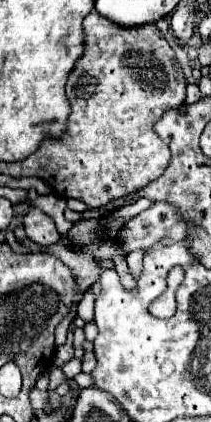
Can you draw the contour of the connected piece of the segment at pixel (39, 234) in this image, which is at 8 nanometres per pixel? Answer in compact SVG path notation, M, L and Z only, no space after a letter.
M30 207L30 211L24 215L24 229L26 229L26 235L38 245L56 243L56 225L38 207Z

